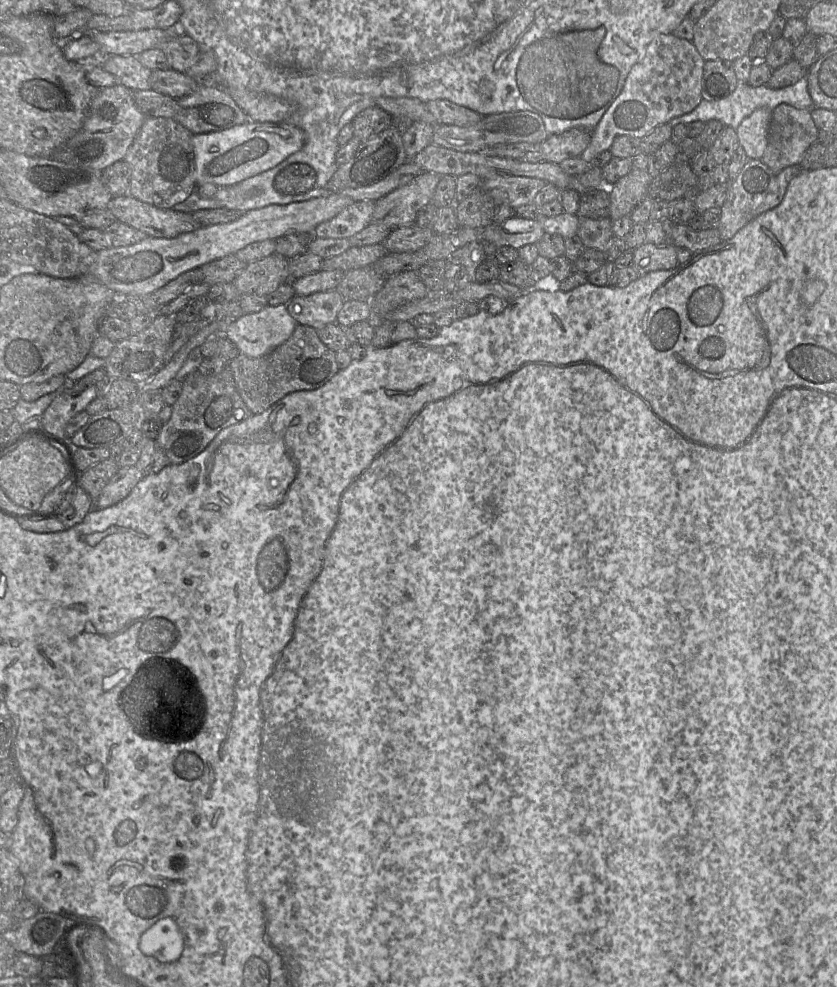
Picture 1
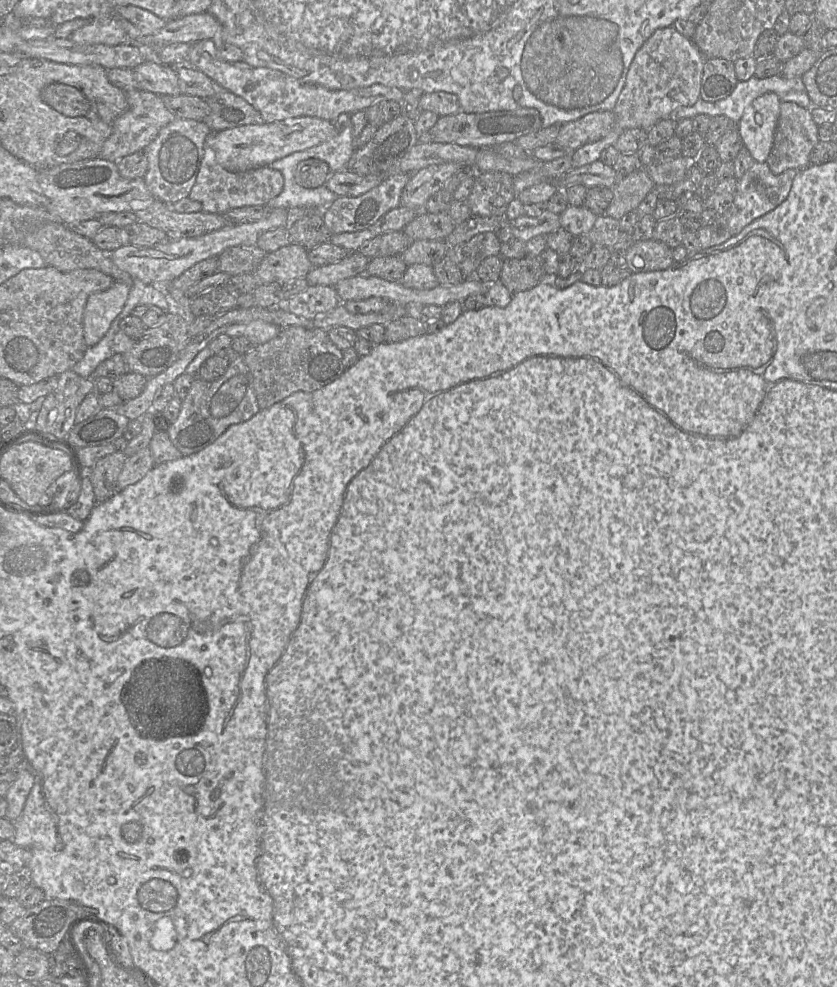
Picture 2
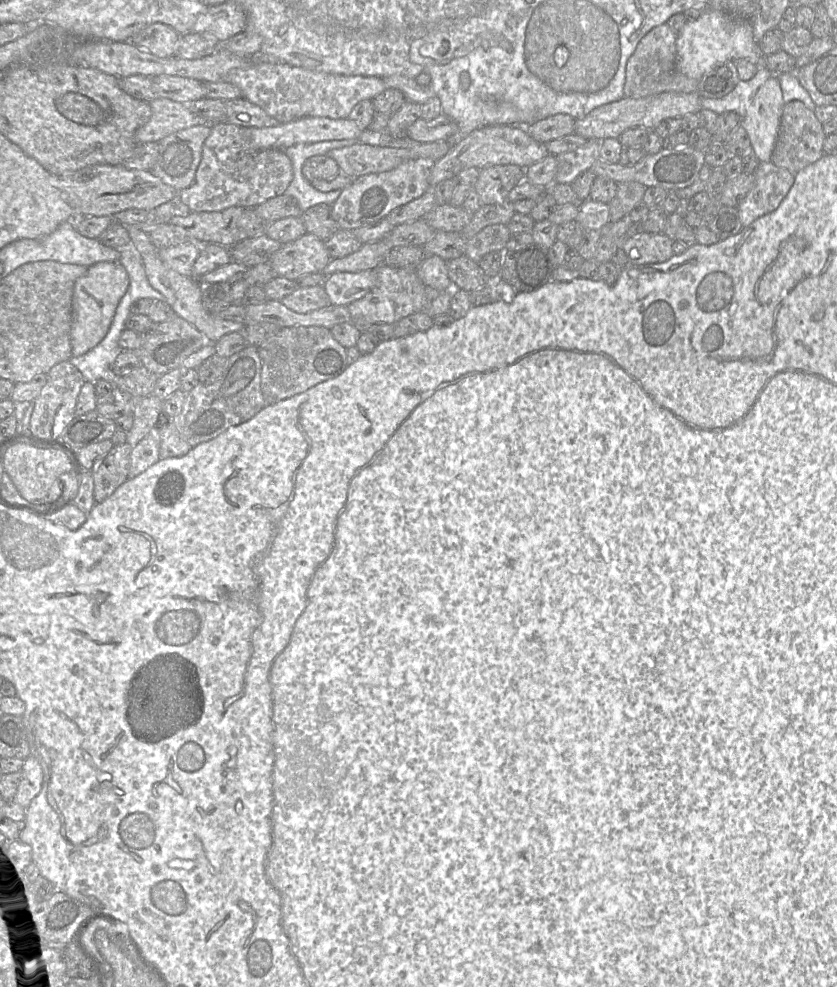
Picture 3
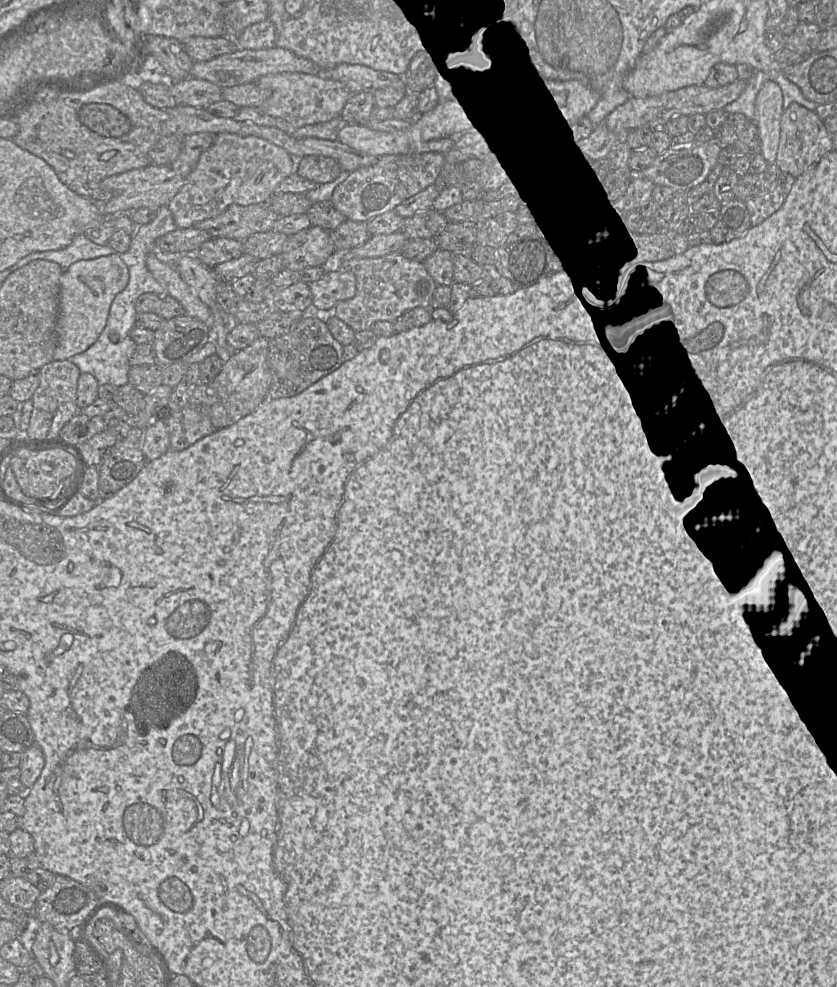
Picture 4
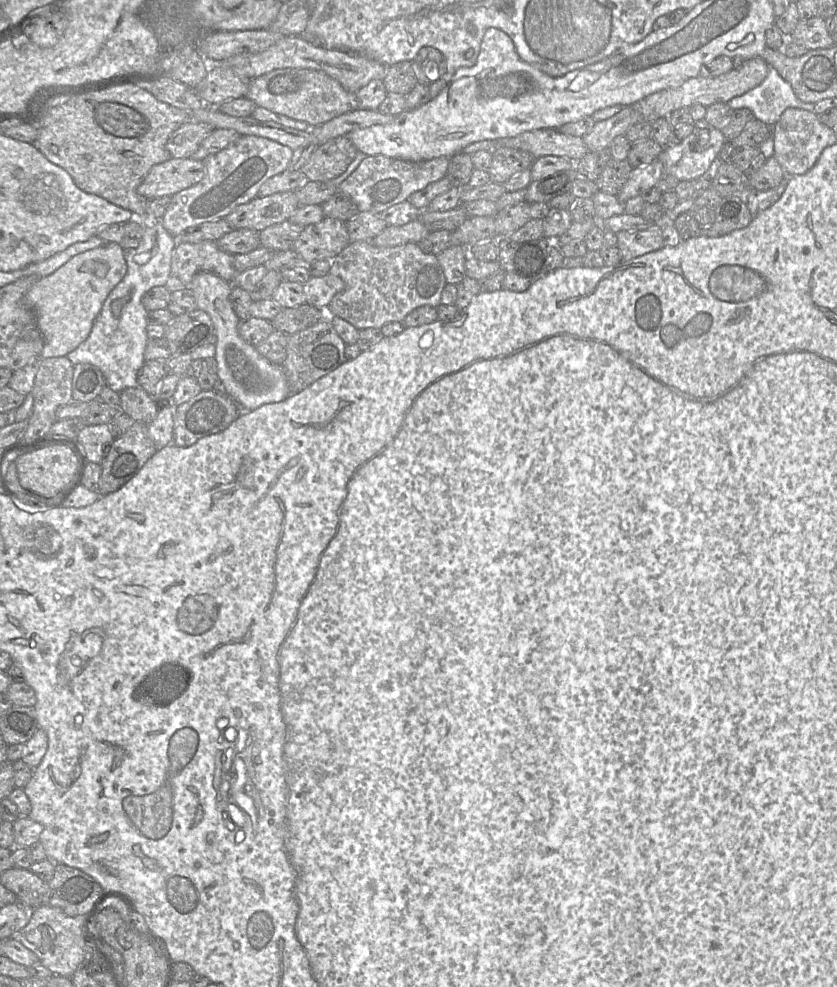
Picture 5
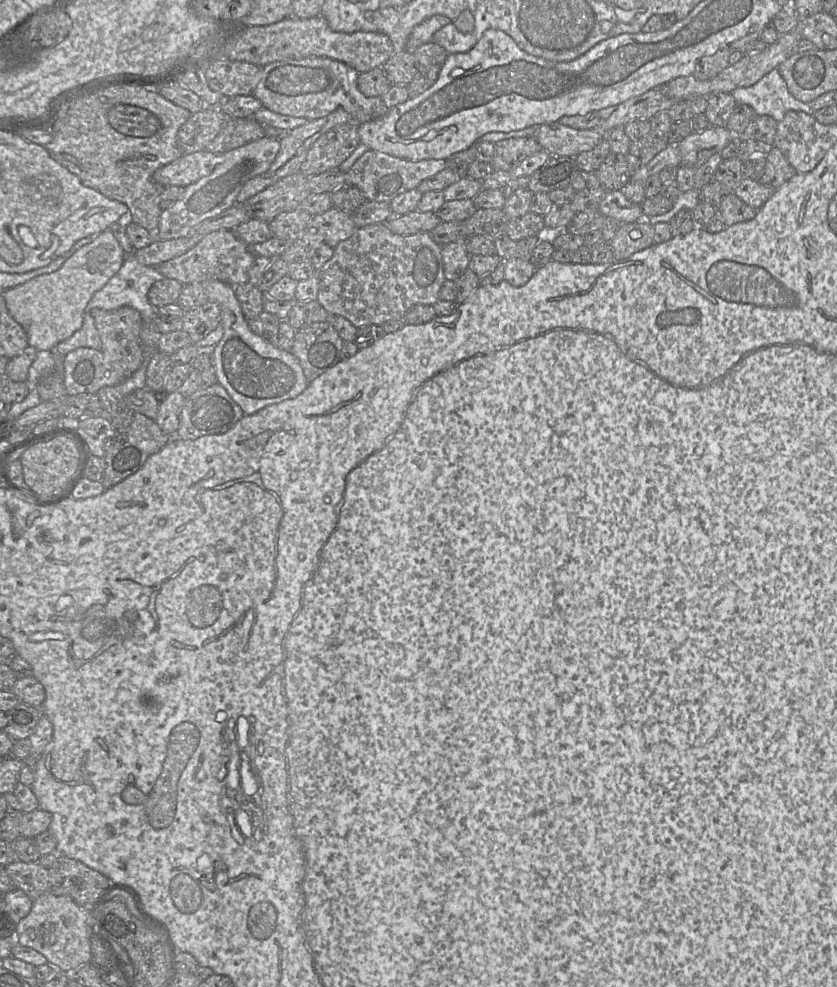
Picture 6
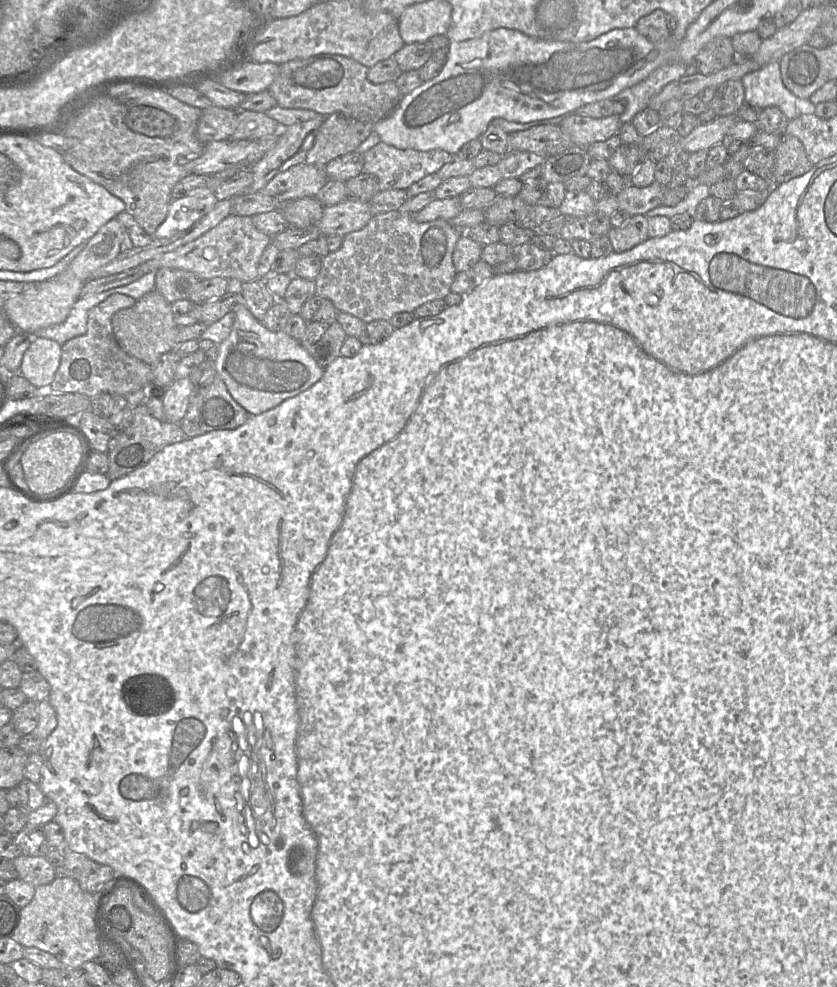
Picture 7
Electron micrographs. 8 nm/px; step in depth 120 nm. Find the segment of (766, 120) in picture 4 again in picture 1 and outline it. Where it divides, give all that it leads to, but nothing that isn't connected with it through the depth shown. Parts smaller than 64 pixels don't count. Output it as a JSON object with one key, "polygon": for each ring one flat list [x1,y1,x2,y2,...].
{"polygon":[[759,108,746,117,736,129,741,147,749,159,760,159,766,149,772,110]]}

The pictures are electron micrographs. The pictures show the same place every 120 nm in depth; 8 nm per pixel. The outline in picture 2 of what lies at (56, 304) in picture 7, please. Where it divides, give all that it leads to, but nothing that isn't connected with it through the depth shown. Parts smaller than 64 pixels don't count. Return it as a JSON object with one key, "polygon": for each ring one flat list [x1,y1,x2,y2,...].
{"polygon":[[115,281,109,289,88,297,83,314,83,334,87,347,97,344,108,332,122,311,129,291,127,284]]}

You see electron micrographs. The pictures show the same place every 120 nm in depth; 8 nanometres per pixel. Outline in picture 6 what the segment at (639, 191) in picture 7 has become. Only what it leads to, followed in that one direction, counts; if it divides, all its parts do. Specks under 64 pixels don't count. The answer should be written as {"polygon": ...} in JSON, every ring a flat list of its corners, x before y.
{"polygon":[[621,190,606,192,598,212,619,223,633,223,644,219,641,204,631,202]]}

